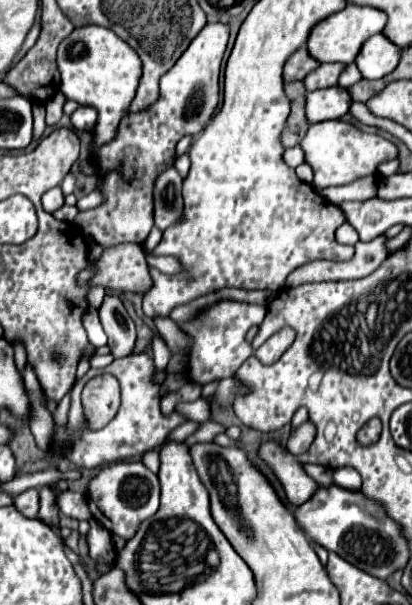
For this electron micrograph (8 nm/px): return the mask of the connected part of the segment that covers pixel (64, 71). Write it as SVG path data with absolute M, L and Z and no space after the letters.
M86 25L74 29L58 47L58 69L62 77L60 91L66 99L98 109L96 143L106 143L134 101L134 93L142 77L140 57L114 31L98 25Z

